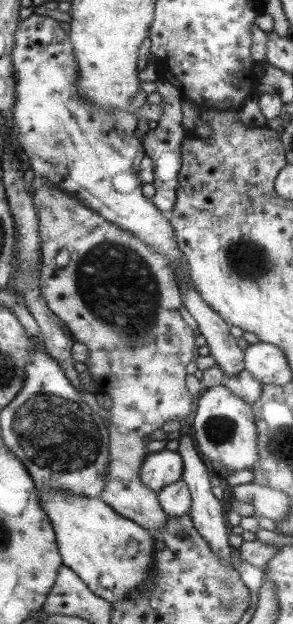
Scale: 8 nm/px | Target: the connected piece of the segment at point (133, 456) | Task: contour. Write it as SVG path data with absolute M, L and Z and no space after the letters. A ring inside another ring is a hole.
M34 177L32 186L41 240L40 292L53 313L69 326L74 340L85 343L90 350L86 361L89 373L99 390L106 392L113 402L107 420L110 437L106 487L100 498L120 516L136 522L147 531L159 530L169 517L162 510L157 493L150 490L139 477L140 467L148 454L146 445L151 440L145 436L162 429L166 422L175 420L184 423L178 432L178 435L182 434L189 426L195 405L195 397L186 387L186 366L193 358L196 337L178 311L183 305L178 282L167 258L150 250L131 232L108 222L44 178Z

